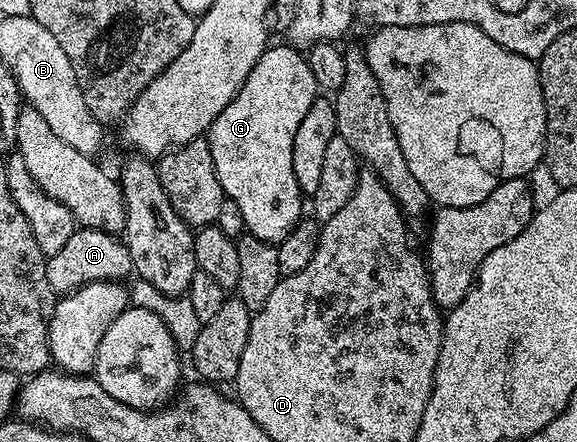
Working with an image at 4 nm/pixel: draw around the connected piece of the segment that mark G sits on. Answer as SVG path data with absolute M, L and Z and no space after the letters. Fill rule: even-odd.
M272 45L265 49L262 57L258 57L254 69L250 69L250 77L246 77L242 89L238 89L230 105L226 105L222 113L218 113L218 117L208 126L206 132L218 181L227 199L238 204L247 234L274 244L279 244L280 240L286 238L302 218L302 196L298 177L294 177L292 156L294 133L298 133L298 125L302 117L306 117L306 109L310 109L310 105L318 97L314 73L310 73L305 52L291 45L283 46Z

